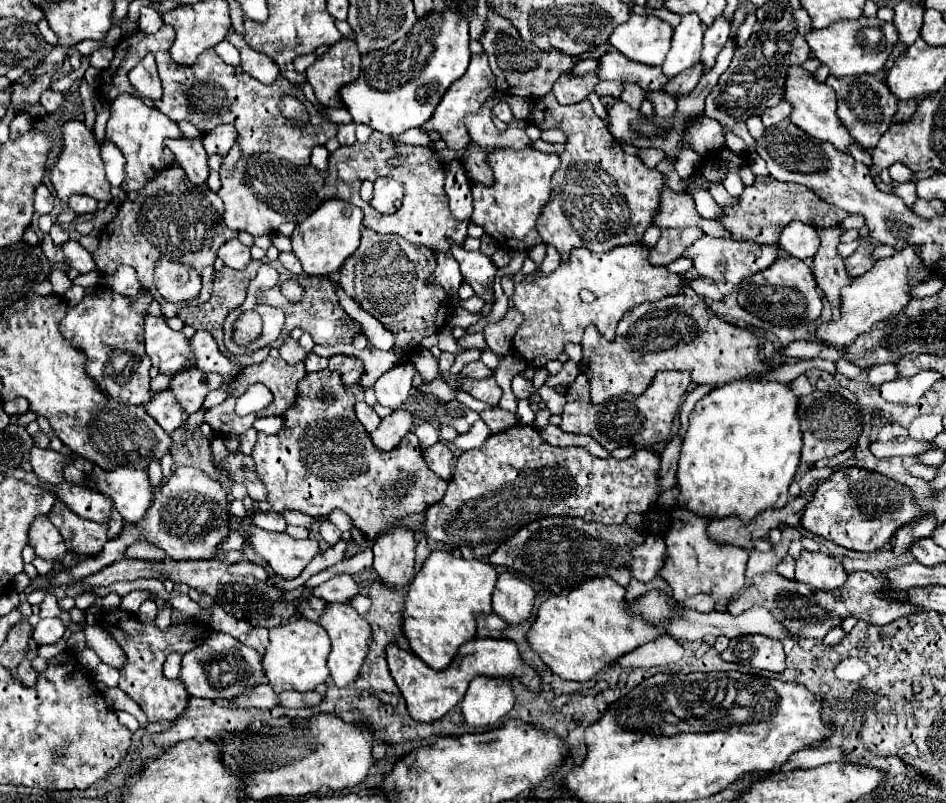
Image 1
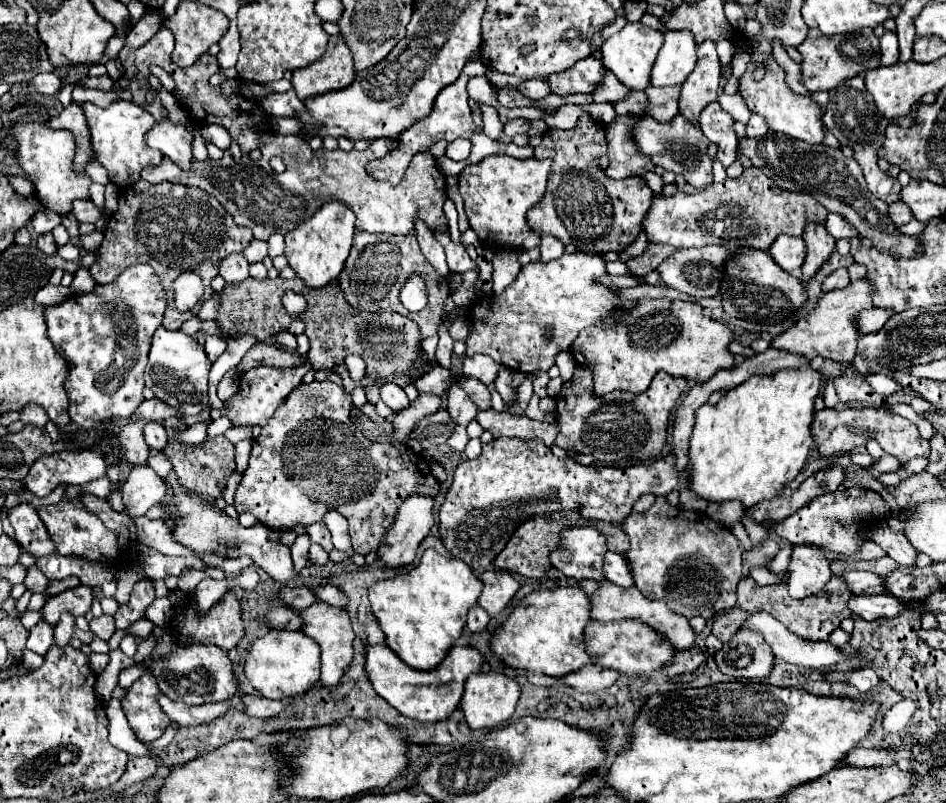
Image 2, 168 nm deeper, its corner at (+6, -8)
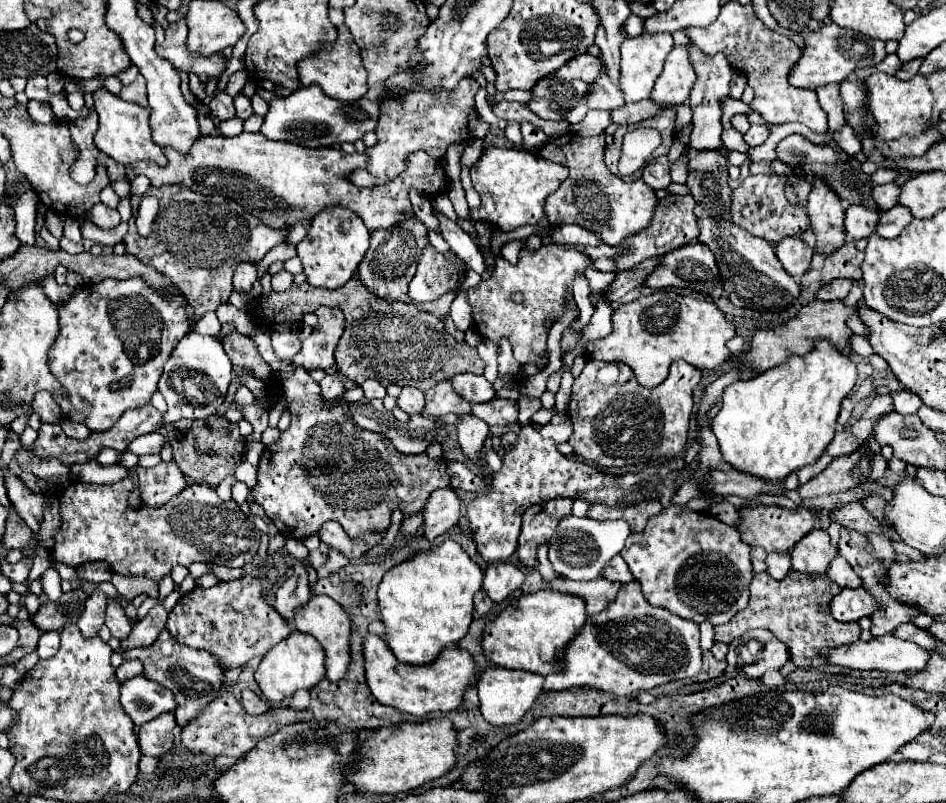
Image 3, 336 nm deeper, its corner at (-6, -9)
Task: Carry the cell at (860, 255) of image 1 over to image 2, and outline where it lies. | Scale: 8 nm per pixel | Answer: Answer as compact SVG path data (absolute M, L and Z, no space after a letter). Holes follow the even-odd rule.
M837 269L833 273L829 273L821 285L823 291L833 291L833 289L843 289L849 285L849 275L847 269Z

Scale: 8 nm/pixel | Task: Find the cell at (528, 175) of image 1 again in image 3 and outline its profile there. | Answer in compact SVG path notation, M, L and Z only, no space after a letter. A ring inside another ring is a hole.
M491 146L481 154L477 166L471 170L473 186L481 194L481 208L471 212L471 220L489 222L505 232L525 224L547 228L549 220L543 212L545 198L553 194L567 176L569 176L567 168L551 160L545 160L535 152Z

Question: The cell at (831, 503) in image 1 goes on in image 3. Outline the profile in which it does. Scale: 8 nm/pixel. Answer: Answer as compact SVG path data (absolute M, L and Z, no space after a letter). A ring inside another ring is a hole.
M749 504L747 510L741 512L741 524L737 530L743 536L743 542L751 546L761 546L767 552L787 552L791 550L803 536L807 536L815 528L827 530L831 524L831 510L827 508L781 508L781 506L757 506Z

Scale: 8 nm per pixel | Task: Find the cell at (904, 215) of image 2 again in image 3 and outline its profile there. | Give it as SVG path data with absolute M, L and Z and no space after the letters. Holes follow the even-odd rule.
M897 204L891 210L881 212L881 220L877 224L877 234L883 238L895 238L899 236L899 232L913 220L911 212L907 212L907 208L903 208L901 204Z

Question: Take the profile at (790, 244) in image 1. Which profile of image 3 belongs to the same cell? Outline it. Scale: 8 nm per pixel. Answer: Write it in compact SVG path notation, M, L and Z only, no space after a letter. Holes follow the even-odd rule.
M783 238L775 246L775 254L783 264L783 268L787 270L787 274L795 278L809 270L813 248L809 248L801 238Z

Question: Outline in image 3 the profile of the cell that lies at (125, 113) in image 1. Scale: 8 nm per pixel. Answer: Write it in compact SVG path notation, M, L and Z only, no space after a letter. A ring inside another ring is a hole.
M97 90L93 98L95 98L95 112L99 114L99 130L95 134L95 146L101 152L111 156L119 164L133 164L139 160L151 160L159 166L167 164L163 150L151 140L151 128L149 128L151 108L143 108L135 102L125 102L107 90Z

